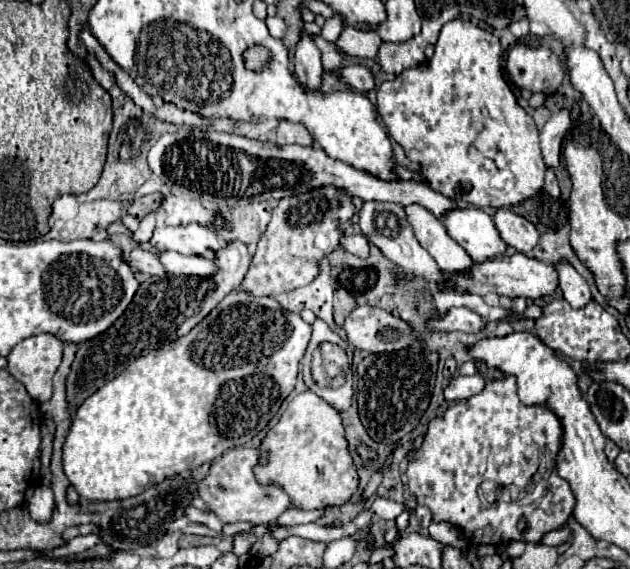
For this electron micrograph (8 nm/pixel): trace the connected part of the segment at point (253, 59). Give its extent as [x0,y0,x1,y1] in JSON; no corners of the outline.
[244,46,268,70]

